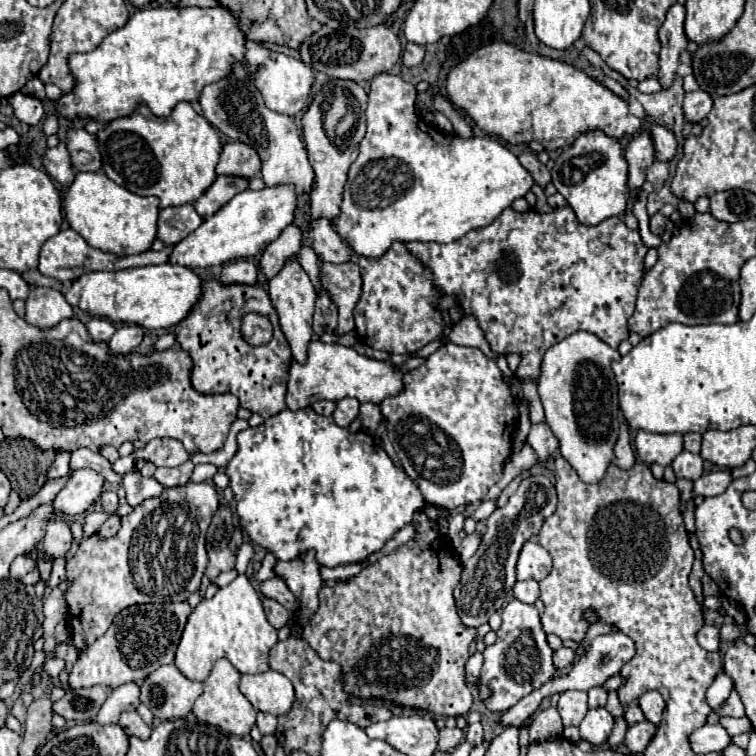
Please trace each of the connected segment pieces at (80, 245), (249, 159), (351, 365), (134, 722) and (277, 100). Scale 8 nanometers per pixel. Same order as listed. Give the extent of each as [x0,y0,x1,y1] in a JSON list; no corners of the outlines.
[[38,228,174,282],[216,142,260,180],[286,342,404,410],[118,712,152,738],[246,40,314,116]]

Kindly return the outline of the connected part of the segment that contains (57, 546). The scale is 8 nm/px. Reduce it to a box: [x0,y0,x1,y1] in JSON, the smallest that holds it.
[42,518,74,558]

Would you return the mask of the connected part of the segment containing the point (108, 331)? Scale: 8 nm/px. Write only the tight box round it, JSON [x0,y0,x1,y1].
[86,318,116,342]

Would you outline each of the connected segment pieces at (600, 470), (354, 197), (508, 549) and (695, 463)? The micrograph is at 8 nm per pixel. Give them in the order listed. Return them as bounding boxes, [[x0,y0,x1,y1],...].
[[538,332,622,484],[334,74,536,258],[454,474,556,628],[672,452,702,480]]

